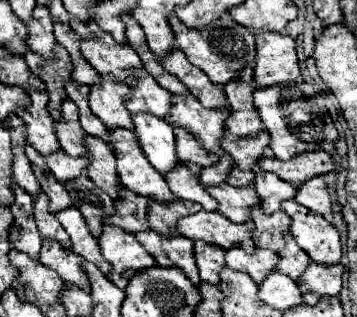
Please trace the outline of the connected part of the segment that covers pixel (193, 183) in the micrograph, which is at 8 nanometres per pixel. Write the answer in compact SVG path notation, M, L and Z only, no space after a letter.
M178 165L172 173L168 173L166 183L178 199L196 201L202 205L204 211L216 211L218 201L208 195L208 191L204 189L204 185L198 179L198 173L194 169L190 169L188 165Z

